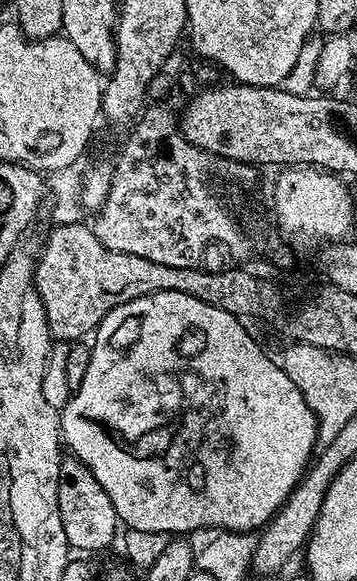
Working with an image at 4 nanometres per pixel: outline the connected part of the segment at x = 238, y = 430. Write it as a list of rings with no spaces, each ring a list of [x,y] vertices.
[[[159,291],[115,307],[92,334],[87,373],[59,413],[61,440],[64,448],[79,458],[89,468],[91,475],[95,475],[95,479],[99,479],[111,503],[115,503],[118,522],[126,530],[168,535],[189,535],[185,533],[193,533],[196,529],[225,531],[230,528],[229,520],[232,517],[261,517],[264,513],[269,515],[280,509],[305,476],[318,444],[317,421],[299,388],[287,377],[280,364],[276,360],[273,362],[261,350],[260,343],[241,325],[244,325],[242,318],[234,313],[219,311],[219,307],[211,307],[211,303],[195,299],[195,295],[183,295],[183,291]]]

